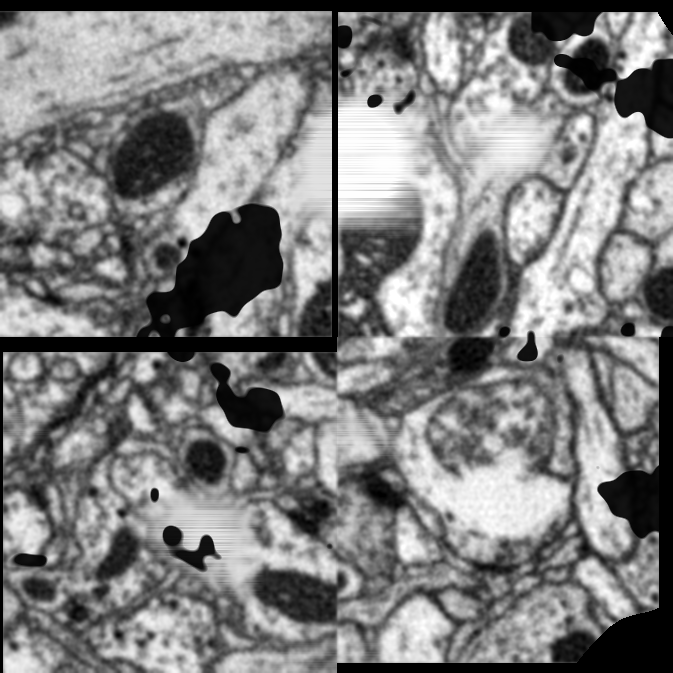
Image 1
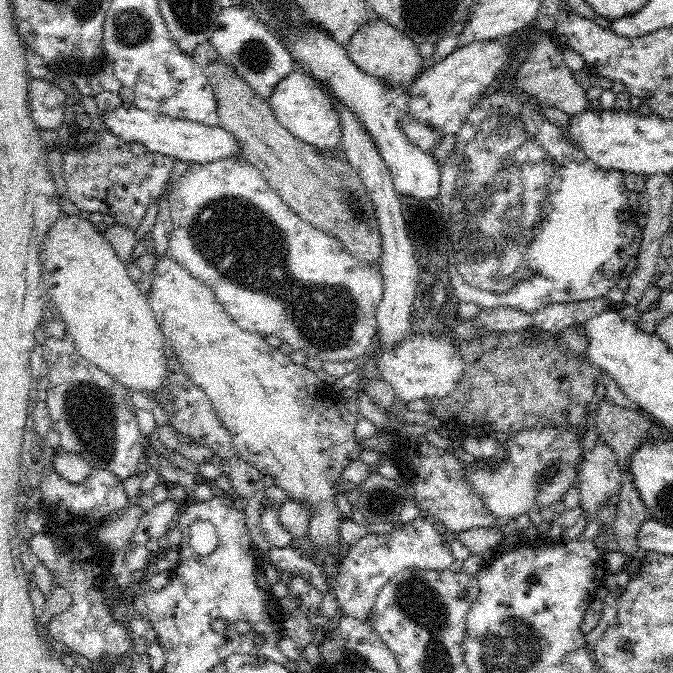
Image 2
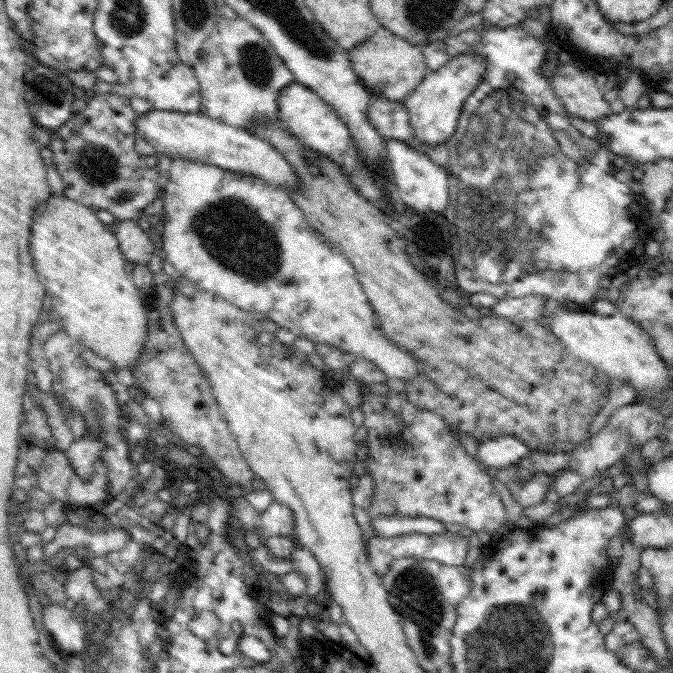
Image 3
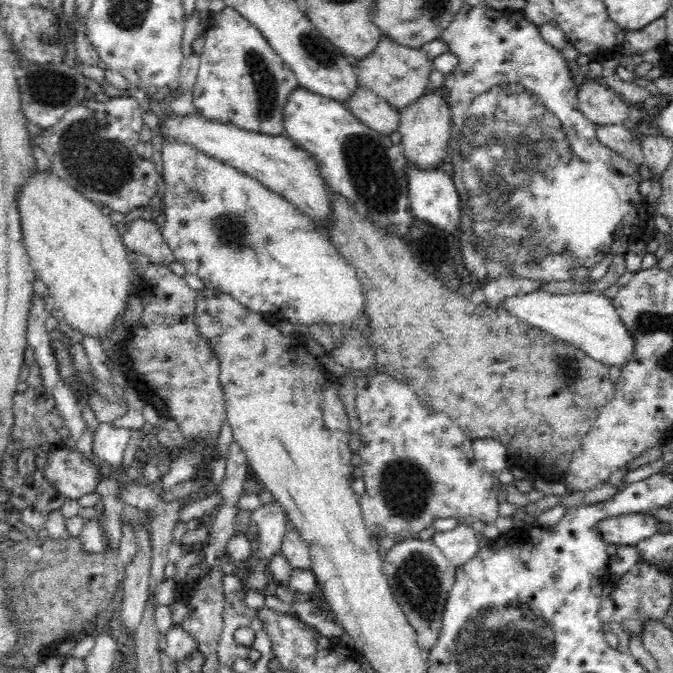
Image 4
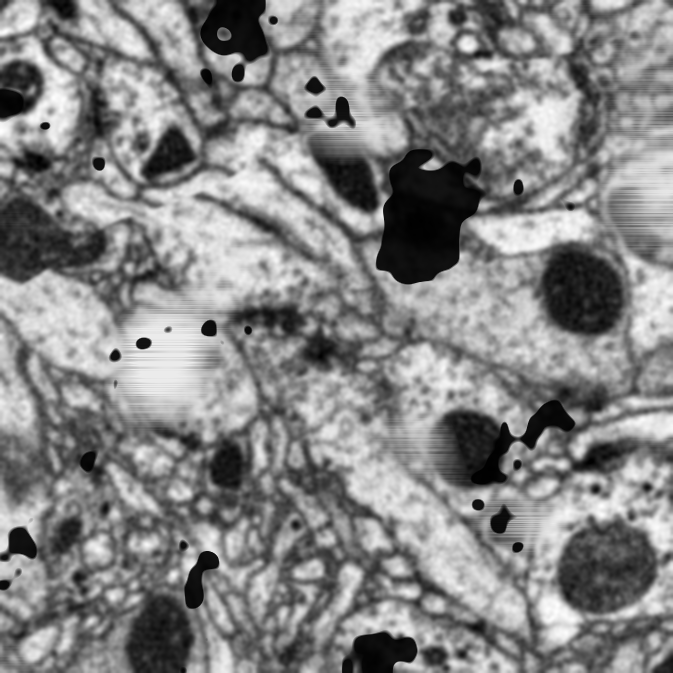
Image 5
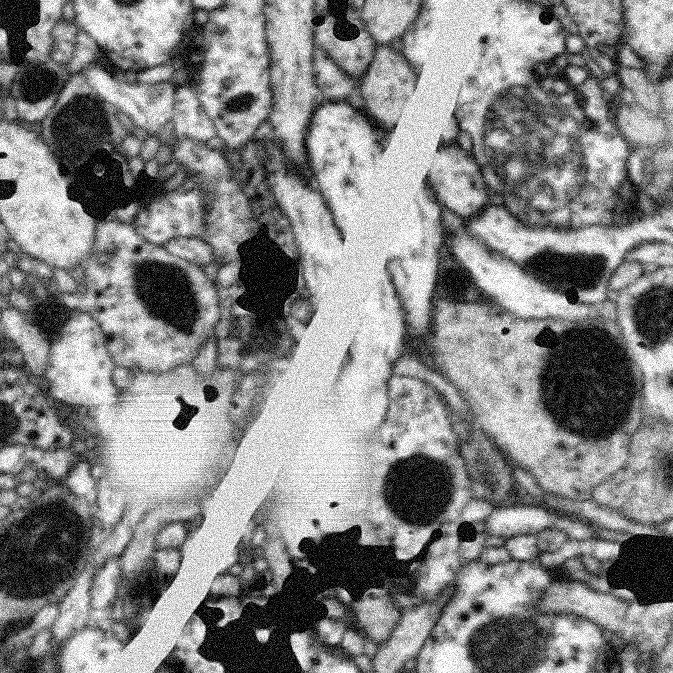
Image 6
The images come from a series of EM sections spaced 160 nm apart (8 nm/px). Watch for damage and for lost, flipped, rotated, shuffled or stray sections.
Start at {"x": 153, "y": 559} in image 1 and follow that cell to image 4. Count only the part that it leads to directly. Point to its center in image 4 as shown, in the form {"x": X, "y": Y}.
{"x": 420, "y": 578}

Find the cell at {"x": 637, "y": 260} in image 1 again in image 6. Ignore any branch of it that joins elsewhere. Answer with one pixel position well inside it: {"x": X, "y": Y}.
{"x": 389, "y": 86}

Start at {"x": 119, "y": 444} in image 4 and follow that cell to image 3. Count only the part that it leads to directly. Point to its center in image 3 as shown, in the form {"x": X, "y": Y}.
{"x": 82, "y": 454}

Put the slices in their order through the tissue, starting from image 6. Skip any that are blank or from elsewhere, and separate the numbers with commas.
6, 5, 4, 3, 2, 1

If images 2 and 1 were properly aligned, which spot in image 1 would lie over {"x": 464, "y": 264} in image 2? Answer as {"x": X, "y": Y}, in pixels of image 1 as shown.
{"x": 440, "y": 413}

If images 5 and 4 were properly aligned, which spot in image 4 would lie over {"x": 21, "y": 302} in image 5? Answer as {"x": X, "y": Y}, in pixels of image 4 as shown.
{"x": 32, "y": 203}

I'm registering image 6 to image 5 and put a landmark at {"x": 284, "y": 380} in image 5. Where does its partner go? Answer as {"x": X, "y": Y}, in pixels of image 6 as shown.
{"x": 235, "y": 351}

